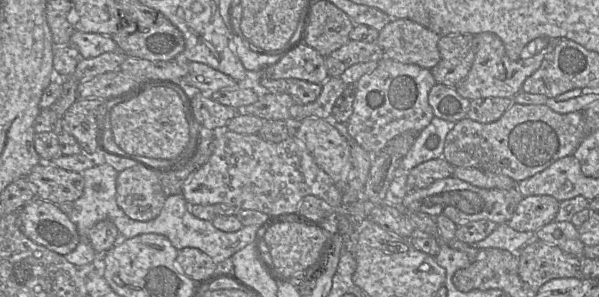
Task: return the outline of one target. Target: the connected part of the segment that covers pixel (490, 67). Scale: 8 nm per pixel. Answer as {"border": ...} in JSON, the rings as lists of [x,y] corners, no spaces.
{"border":[[[481,33],[474,36],[475,58],[467,76],[457,84],[456,92],[468,100],[488,97],[514,98],[522,91],[525,80],[536,72],[547,54],[550,54],[562,39],[550,39],[539,53],[528,58],[512,61],[508,58],[502,40],[493,33]]]}

